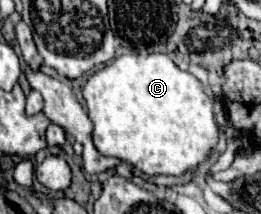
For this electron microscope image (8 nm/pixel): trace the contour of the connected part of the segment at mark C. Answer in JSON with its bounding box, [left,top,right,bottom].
[83,54,219,176]

